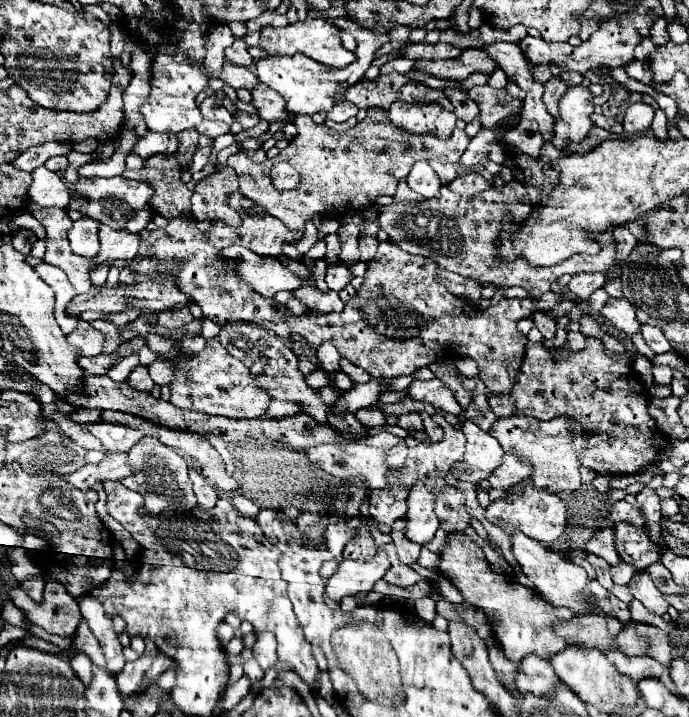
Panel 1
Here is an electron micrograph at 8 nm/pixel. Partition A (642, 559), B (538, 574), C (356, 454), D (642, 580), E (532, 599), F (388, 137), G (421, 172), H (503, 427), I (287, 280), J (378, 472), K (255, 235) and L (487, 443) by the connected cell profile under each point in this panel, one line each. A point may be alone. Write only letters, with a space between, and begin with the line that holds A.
A
B
C J
D
E
F
G
H
I
K
L

